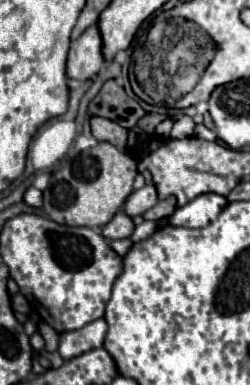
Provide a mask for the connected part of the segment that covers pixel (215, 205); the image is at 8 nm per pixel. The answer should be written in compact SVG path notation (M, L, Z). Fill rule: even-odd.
M201 194L187 202L187 206L181 206L171 216L173 226L183 228L203 228L211 222L215 222L221 214L221 210L227 206L227 198L219 194Z

